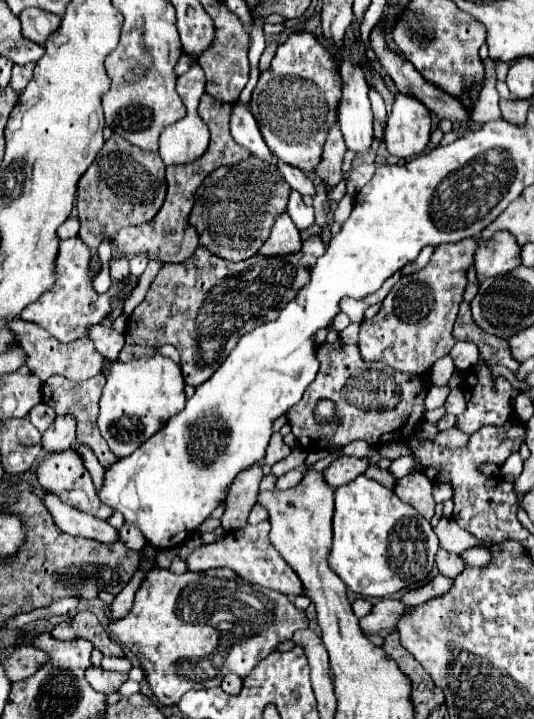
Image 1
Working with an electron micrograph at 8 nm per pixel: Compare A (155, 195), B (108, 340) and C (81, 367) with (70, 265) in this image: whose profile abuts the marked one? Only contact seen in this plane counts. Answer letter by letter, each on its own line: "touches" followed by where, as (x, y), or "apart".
A: touches (89, 254)
B: touches (90, 324)
C: touches (50, 333)

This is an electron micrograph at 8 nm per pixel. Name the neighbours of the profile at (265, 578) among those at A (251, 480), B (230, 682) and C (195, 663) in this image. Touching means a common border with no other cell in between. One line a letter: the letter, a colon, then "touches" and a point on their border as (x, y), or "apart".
A: touches (238, 527)
B: apart
C: touches (243, 579)

